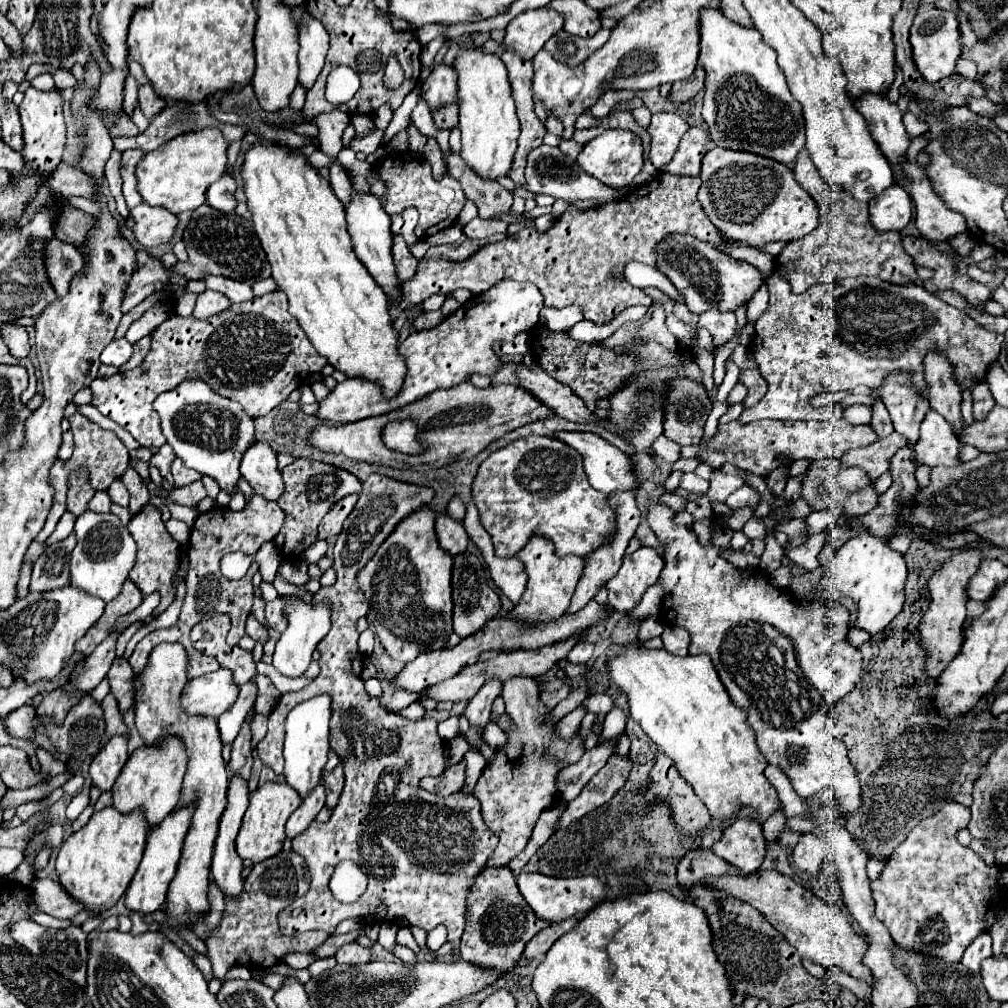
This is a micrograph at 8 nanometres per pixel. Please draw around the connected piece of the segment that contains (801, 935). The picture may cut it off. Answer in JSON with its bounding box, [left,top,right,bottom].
[703,870,873,984]

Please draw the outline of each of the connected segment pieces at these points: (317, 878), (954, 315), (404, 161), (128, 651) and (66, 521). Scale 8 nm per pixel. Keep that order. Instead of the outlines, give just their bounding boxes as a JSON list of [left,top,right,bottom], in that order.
[[257,474,499,942],[739,272,1003,422],[375,152,467,238],[123,581,186,658],[47,512,77,544]]

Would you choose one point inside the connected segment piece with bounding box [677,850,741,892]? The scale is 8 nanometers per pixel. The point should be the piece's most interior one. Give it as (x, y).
(694, 865)

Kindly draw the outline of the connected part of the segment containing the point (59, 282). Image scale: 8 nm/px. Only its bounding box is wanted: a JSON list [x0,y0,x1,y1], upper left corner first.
[45,238,83,296]

